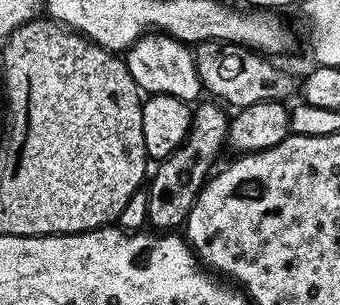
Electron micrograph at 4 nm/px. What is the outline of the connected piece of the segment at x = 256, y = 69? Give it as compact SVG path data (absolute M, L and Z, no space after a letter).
M203 41L193 49L193 58L195 71L199 71L202 90L220 99L226 106L233 105L234 110L251 107L251 103L256 101L285 101L293 93L293 81L283 70L276 69L269 62L272 60L268 56L243 45L227 45L224 41Z

